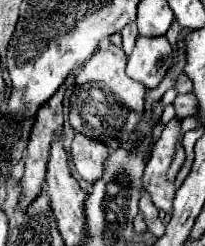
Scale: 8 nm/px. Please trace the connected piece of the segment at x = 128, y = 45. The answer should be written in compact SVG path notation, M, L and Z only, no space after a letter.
M130 23L130 25L126 25L126 29L122 29L122 47L124 47L126 55L130 55L130 53L132 53L132 47L134 47L136 37L138 37L136 23Z

